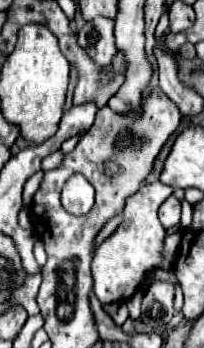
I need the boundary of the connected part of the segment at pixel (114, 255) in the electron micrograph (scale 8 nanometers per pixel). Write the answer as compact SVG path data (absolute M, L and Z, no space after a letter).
M156 181L144 183L134 195L126 199L126 207L122 211L122 223L118 229L96 249L92 261L92 277L94 277L94 293L102 305L128 301L140 283L146 279L148 271L158 269L160 265L160 249L164 241L164 227L158 221L158 207L172 195L172 187Z

